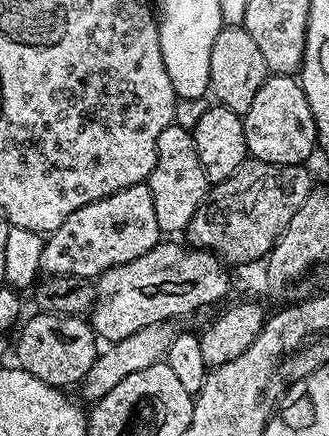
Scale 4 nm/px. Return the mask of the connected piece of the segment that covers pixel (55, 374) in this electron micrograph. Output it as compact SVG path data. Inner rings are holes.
M34 313L28 319L17 332L17 366L32 373L32 377L44 381L50 387L70 389L73 383L74 386L81 384L82 378L88 373L88 369L92 369L100 354L100 340L95 335L94 328L85 318L76 315Z

